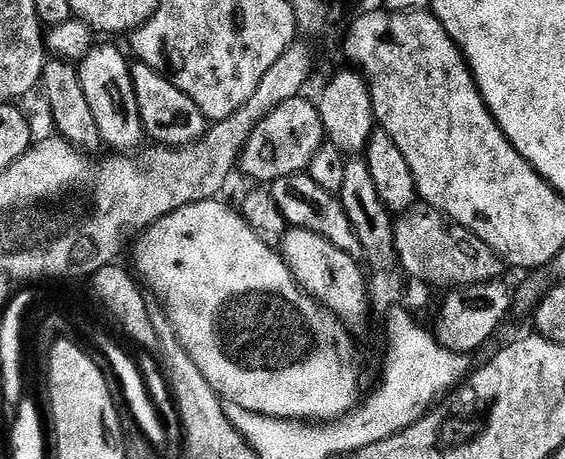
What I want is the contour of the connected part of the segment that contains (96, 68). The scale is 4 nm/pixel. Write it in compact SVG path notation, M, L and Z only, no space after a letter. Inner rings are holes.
M102 45L91 48L79 62L78 68L79 83L81 84L84 97L88 100L95 125L98 127L103 144L114 149L116 153L132 153L146 139L142 130L141 122L137 114L137 97L132 86L132 74L129 61L127 62L123 53L112 45ZM119 97L122 99L123 109L131 113L126 118L124 112L116 103L110 102Z

